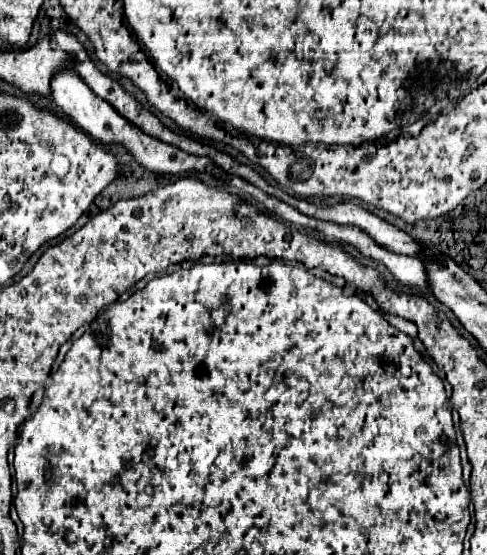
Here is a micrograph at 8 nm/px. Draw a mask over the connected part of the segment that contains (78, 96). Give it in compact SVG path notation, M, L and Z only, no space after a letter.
M64 67L62 71L54 73L54 79L50 83L50 91L52 91L52 99L56 101L56 105L62 107L62 111L88 135L92 135L94 139L102 141L102 143L124 143L126 149L134 155L134 159L144 165L150 171L156 173L184 173L184 171L202 171L202 157L190 155L174 145L168 145L152 135L142 133L134 123L130 123L128 119L124 119L110 103L106 103L104 99L100 99L98 95L94 95L94 91L90 91L90 87L84 83L82 77L76 75L74 67Z

